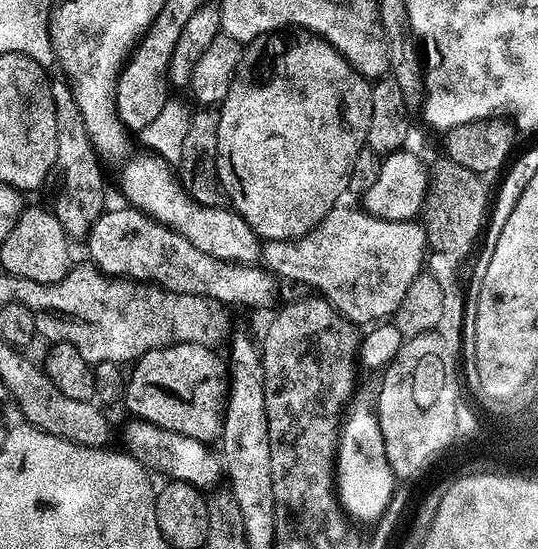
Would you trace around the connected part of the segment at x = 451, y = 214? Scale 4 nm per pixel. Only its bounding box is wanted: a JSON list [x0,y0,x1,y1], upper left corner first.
[420,158,488,256]

